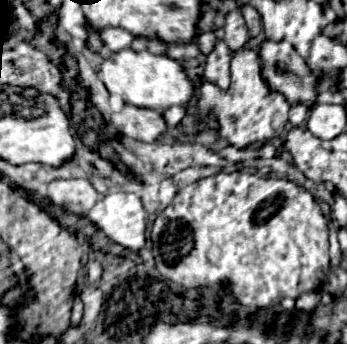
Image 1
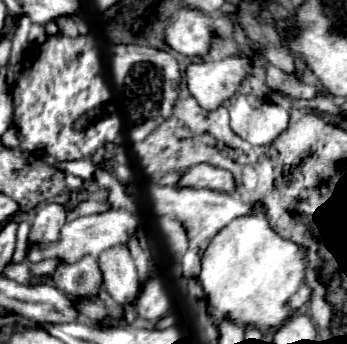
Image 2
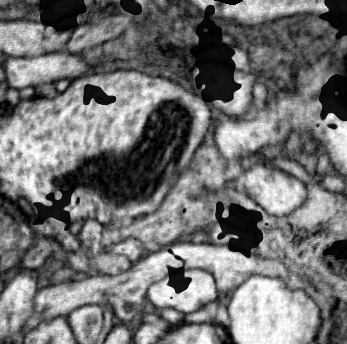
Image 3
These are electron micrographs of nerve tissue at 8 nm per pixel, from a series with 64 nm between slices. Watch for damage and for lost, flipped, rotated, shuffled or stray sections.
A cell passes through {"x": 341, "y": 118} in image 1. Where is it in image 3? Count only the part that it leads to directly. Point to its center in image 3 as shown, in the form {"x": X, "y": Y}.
{"x": 15, "y": 305}

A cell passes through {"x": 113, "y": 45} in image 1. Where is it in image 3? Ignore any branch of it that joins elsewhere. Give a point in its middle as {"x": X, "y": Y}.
{"x": 271, "y": 327}

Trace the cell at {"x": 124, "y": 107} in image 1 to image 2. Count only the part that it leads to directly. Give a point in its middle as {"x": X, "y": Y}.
{"x": 202, "y": 177}

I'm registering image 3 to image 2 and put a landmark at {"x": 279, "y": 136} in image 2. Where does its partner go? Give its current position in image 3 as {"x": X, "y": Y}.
{"x": 292, "y": 210}

